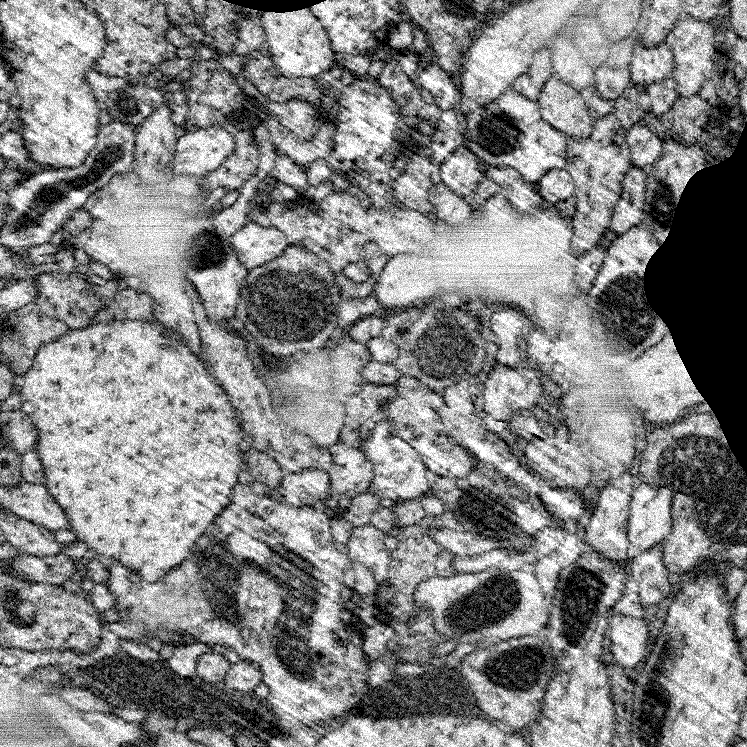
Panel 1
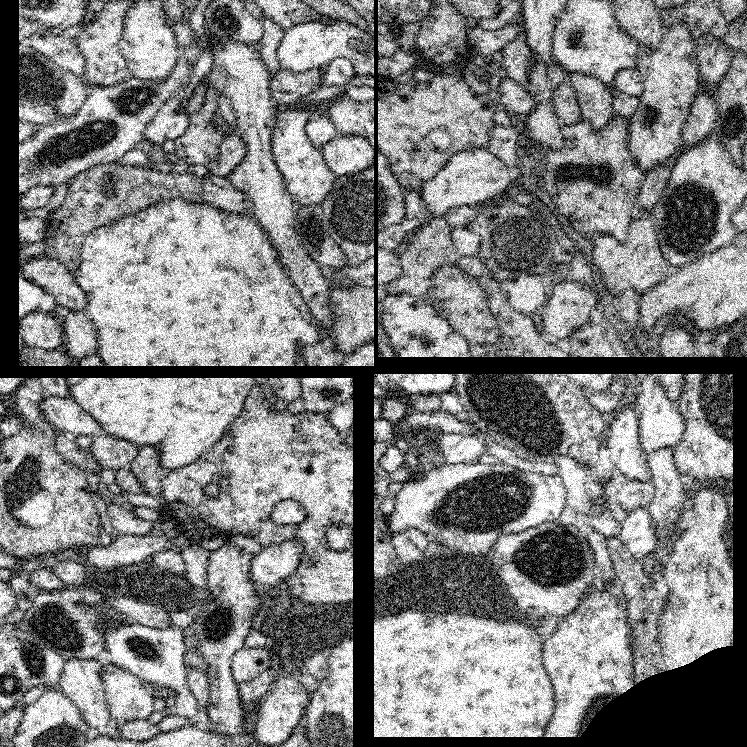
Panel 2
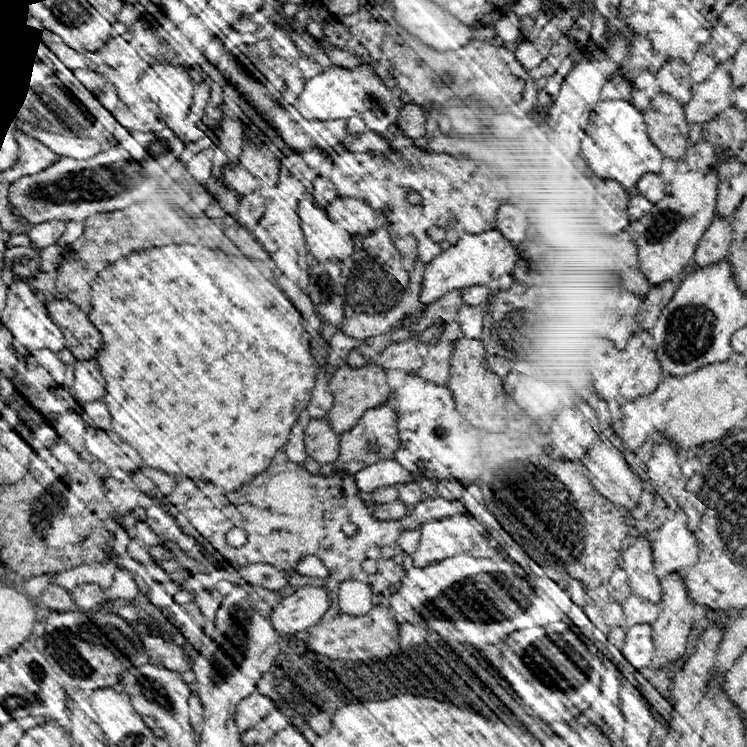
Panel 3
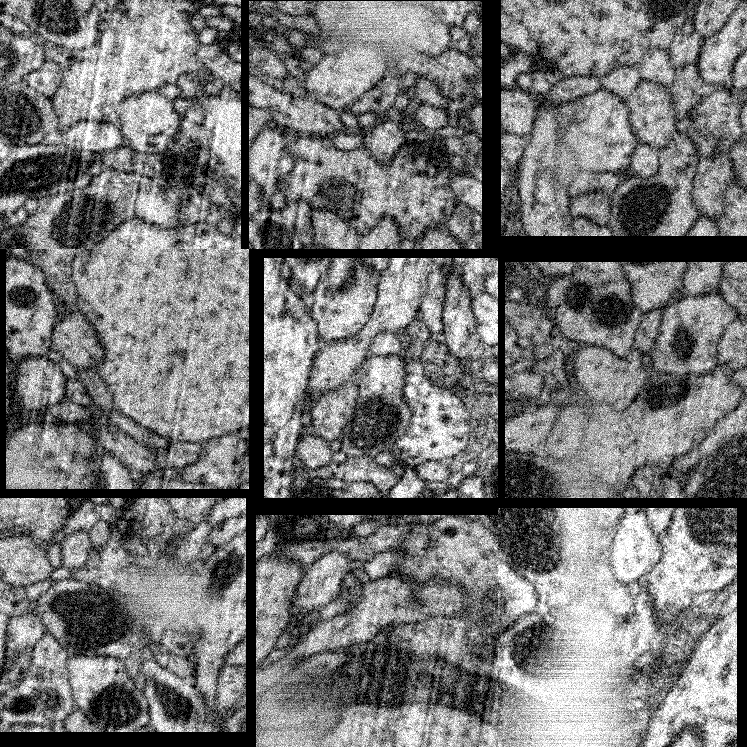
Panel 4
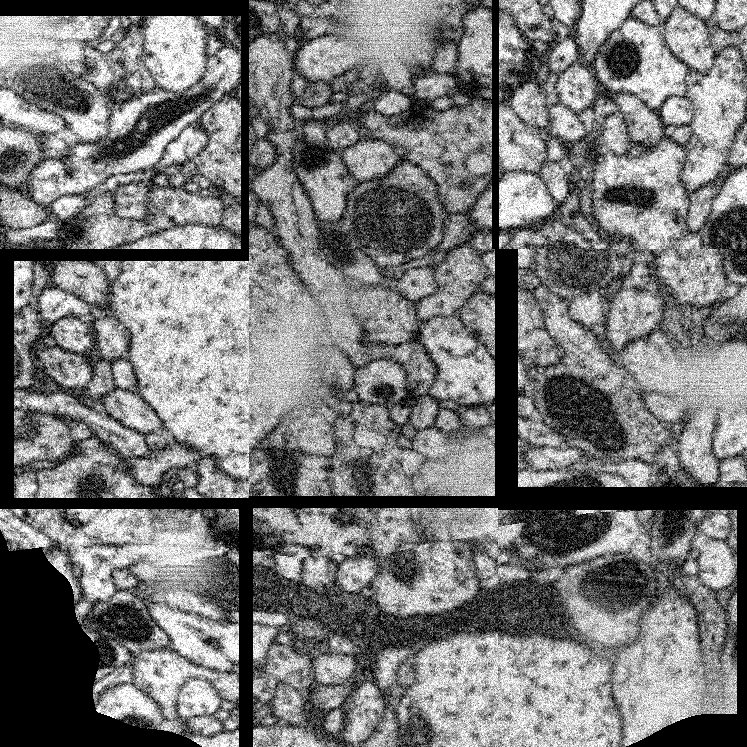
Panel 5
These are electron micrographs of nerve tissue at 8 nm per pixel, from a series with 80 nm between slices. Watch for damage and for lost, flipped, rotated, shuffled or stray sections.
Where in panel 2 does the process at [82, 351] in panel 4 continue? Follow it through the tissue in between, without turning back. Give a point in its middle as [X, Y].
[52, 277]

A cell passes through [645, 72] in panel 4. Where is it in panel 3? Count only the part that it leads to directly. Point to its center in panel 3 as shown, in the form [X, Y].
[674, 79]

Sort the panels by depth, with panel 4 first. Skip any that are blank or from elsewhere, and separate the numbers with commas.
4, 3, 2, 5, 1

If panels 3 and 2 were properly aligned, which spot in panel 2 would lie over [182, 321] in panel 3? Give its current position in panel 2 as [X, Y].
[172, 272]

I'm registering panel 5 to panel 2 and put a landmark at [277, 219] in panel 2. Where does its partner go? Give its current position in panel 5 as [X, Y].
[297, 226]

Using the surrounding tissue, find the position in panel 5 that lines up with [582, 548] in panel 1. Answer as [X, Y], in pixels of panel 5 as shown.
[673, 447]

